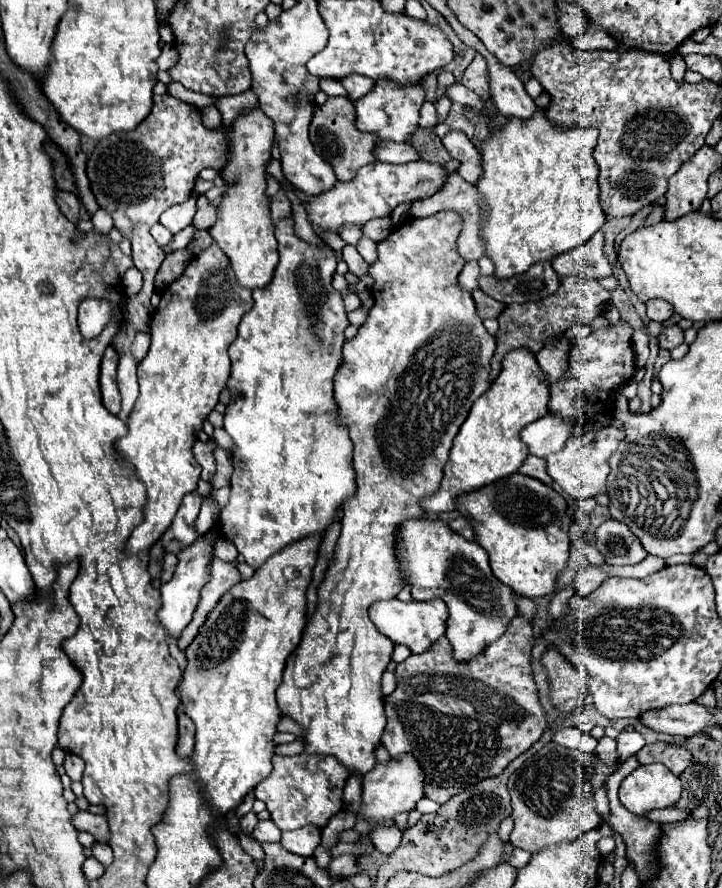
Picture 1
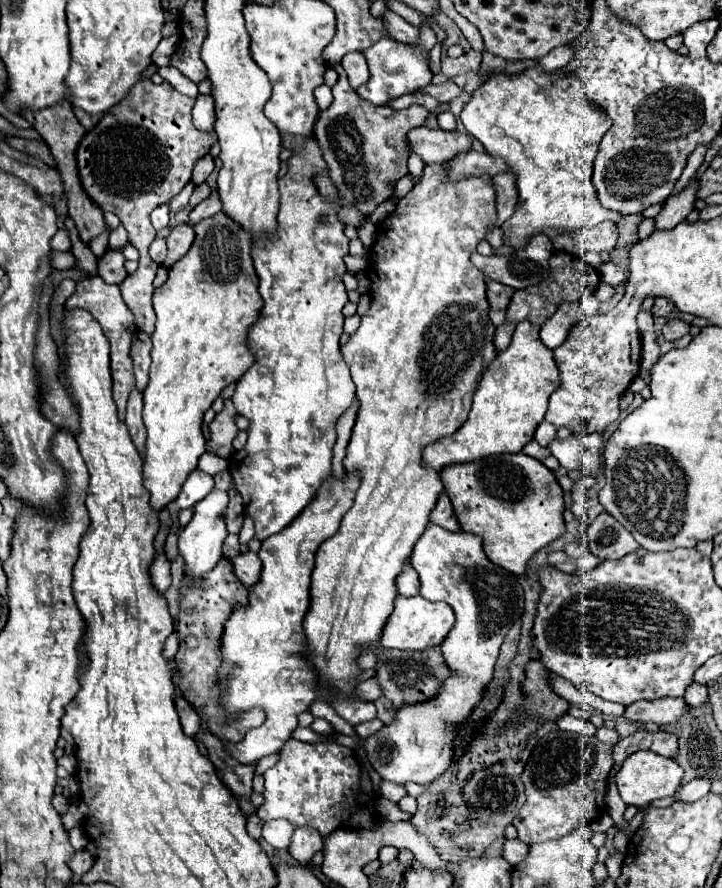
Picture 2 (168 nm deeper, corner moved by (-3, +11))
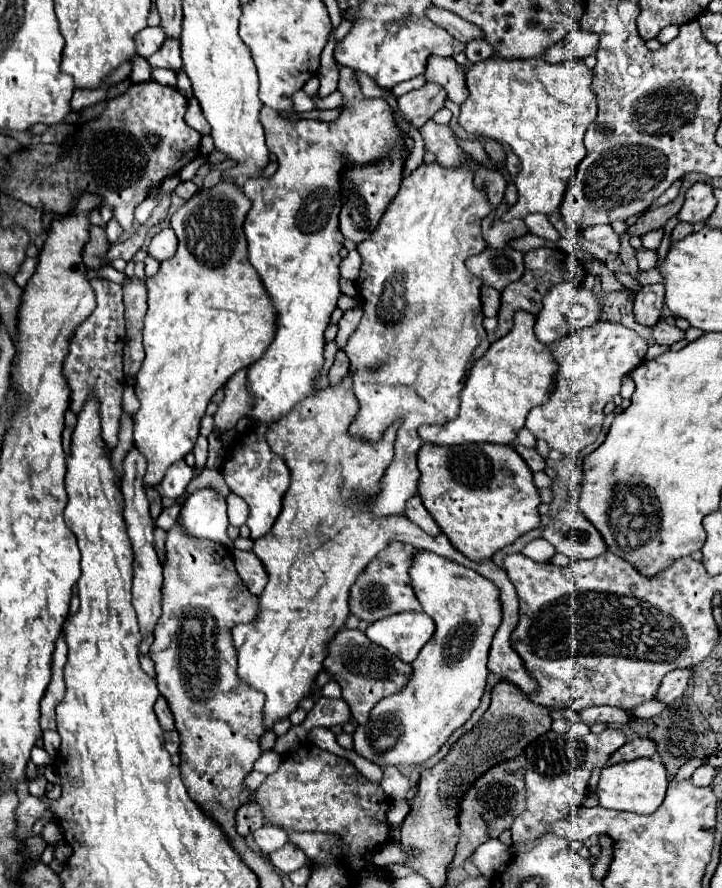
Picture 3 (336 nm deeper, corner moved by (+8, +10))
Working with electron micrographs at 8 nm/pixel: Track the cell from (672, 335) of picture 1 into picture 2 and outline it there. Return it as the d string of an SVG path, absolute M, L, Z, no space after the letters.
M672 318L672 320L668 320L668 322L664 324L664 328L662 328L662 336L664 336L666 340L674 342L674 340L682 338L684 334L688 334L688 330L690 330L690 326L688 326L684 320L680 320L680 318Z

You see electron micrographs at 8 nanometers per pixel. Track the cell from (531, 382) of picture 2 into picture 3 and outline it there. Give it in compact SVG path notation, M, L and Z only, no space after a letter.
M517 311L513 329L491 343L487 353L473 365L467 385L461 393L459 415L445 425L421 425L419 437L435 445L461 445L461 443L513 443L517 431L525 425L527 413L545 403L551 395L557 361L551 349L543 345L535 333L535 315Z

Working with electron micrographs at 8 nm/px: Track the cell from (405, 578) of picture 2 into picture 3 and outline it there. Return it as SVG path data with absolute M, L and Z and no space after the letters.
M395 541L395 543L389 543L365 567L365 571L361 571L355 585L351 587L351 595L349 595L349 609L357 619L371 625L377 619L385 619L385 617L395 615L395 613L421 611L421 605L419 605L419 601L417 601L417 597L413 593L411 577L409 577L409 569L413 565L415 553L417 553L417 549L413 549L409 543Z

